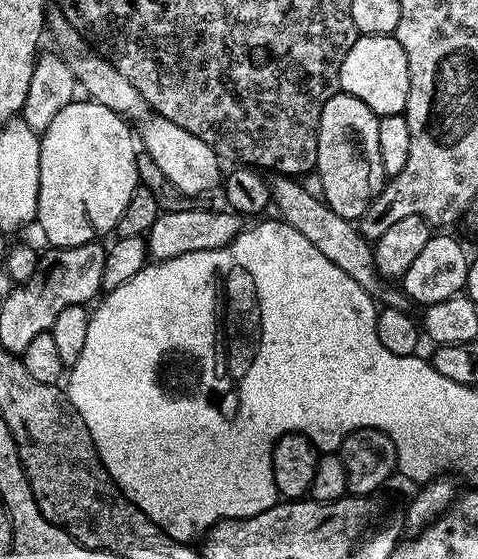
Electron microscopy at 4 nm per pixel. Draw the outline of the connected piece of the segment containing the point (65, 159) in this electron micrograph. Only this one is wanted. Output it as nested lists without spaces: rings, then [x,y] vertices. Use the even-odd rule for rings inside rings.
[[[75,101],[64,105],[52,125],[41,132],[39,203],[36,226],[42,230],[51,248],[75,247],[101,240],[117,228],[120,213],[128,206],[132,193],[140,184],[136,161],[140,151],[136,146],[136,135],[130,132],[131,124],[107,106],[93,101]]]

